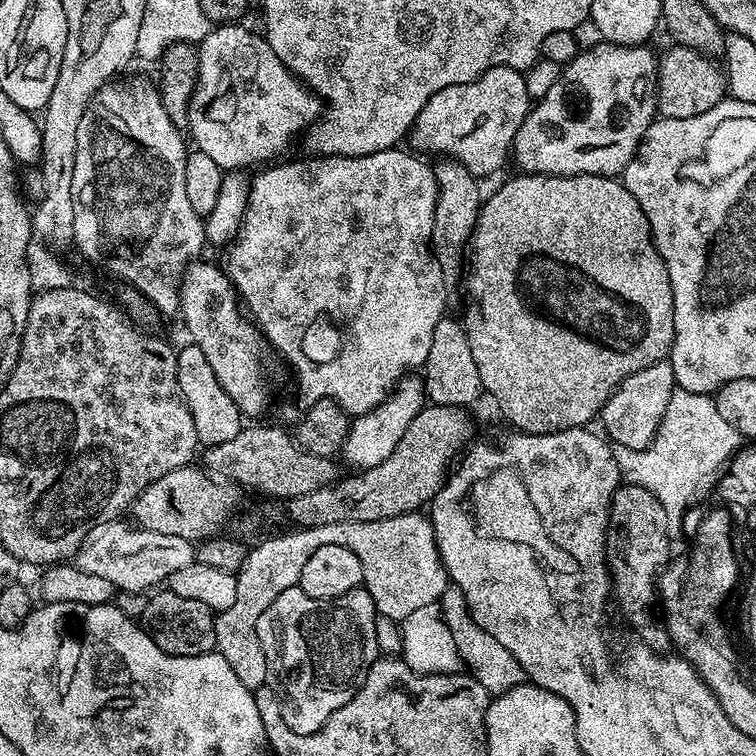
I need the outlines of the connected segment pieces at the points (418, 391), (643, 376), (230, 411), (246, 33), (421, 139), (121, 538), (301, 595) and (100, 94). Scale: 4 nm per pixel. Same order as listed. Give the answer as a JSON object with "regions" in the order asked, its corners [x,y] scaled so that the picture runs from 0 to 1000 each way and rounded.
{"regions":[[[[541,495],[524,507],[513,525],[497,540],[484,548],[470,552],[460,562],[460,578],[452,594],[452,604],[463,620],[483,624],[516,606],[521,601],[521,590],[526,590],[532,574],[542,569],[542,558],[548,558],[548,548],[562,538],[561,505],[554,496]]],[[[882,475],[865,479],[865,484],[854,484],[854,489],[844,489],[844,495],[833,495],[833,500],[810,517],[808,526],[794,544],[791,556],[799,560],[803,581],[811,589],[839,595],[860,590],[881,548],[881,537],[886,537],[886,521],[894,512],[892,489]]],[[[245,454],[246,458],[234,464],[233,483],[235,484],[235,511],[238,512],[238,526],[251,542],[251,553],[257,553],[257,569],[262,574],[265,587],[271,594],[288,590],[310,579],[320,565],[320,546],[315,537],[310,537],[310,529],[299,516],[294,516],[294,505],[283,497],[283,488],[278,484],[272,468],[262,463],[257,454]]],[[[317,29],[292,32],[282,36],[282,42],[270,54],[263,54],[262,108],[249,142],[247,171],[253,189],[298,225],[323,225],[317,222],[339,217],[343,212],[364,213],[360,210],[385,188],[386,180],[397,173],[398,179],[426,152],[423,128],[397,110],[397,104],[376,86],[373,77],[357,66],[357,56],[343,41],[332,42],[323,34]]],[[[649,90],[631,106],[579,119],[579,124],[570,127],[550,153],[550,163],[542,176],[542,187],[545,185],[546,190],[544,194],[557,196],[550,197],[557,202],[583,201],[583,208],[607,212],[608,217],[616,220],[616,225],[622,225],[622,230],[631,235],[642,235],[640,233],[648,231],[649,228],[659,226],[665,220],[667,210],[673,210],[680,183],[690,161],[698,155],[698,144],[706,136],[696,119],[693,102],[694,97],[687,90]]],[[[155,685],[124,696],[98,737],[101,750],[114,754],[114,759],[130,759],[130,765],[140,765],[149,779],[194,784],[202,775],[216,774],[222,762],[230,759],[230,754],[241,754],[257,745],[259,726],[255,716],[230,706],[209,706],[204,701],[164,690]]],[[[396,775],[373,780],[339,824],[339,843],[352,868],[353,903],[370,927],[370,948],[389,971],[415,971],[476,911],[476,903],[492,880],[504,866],[497,848],[497,799],[487,779],[478,775],[452,786],[446,794],[417,794]]],[[[149,104],[128,118],[116,136],[116,144],[108,151],[108,161],[103,161],[103,198],[98,204],[98,235],[95,237],[95,266],[98,267],[98,294],[95,295],[94,321],[122,349],[139,354],[148,365],[165,370],[171,382],[179,384],[190,393],[197,403],[201,402],[217,418],[233,418],[238,411],[238,368],[245,353],[261,343],[259,339],[269,328],[272,328],[272,313],[270,310],[270,291],[251,274],[246,263],[246,209],[251,196],[246,189],[246,180],[239,171],[225,161],[225,151],[212,134],[212,123],[205,115],[201,116],[190,106],[159,106]]]]}

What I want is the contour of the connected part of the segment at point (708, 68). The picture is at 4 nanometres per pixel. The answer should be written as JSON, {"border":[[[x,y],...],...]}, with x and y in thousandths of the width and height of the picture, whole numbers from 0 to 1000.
{"border":[[[890,57],[870,79],[868,91],[868,142],[877,156],[918,156],[918,151],[934,151],[950,135],[960,131],[963,119],[963,102],[954,86],[940,74],[931,74],[923,66],[909,63],[897,57]]]}

